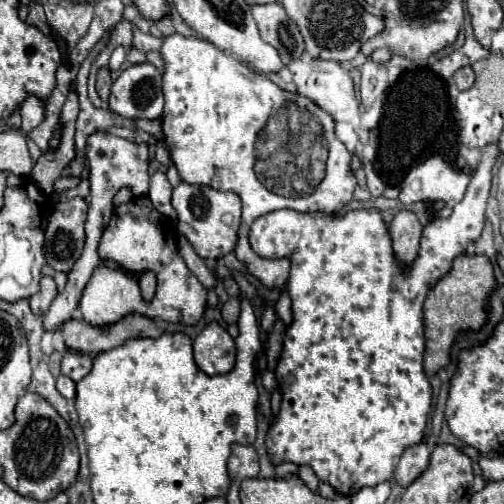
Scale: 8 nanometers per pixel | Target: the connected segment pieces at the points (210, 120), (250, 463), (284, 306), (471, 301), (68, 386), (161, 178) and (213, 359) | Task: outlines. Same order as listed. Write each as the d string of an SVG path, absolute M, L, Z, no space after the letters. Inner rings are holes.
M171 34L163 38L161 58L165 62L163 72L163 96L165 110L161 116L163 140L171 154L179 176L187 184L209 184L213 174L221 176L221 190L235 192L243 202L239 240L235 246L235 256L241 262L247 262L253 276L257 276L267 288L283 286L289 278L291 262L287 258L269 260L255 254L249 246L249 226L259 218L273 210L291 208L295 212L327 212L335 214L345 208L353 200L353 190L357 186L355 174L349 166L351 152L345 144L335 136L335 124L331 114L323 112L319 106L309 102L307 98L287 92L273 84L265 74L251 70L239 58L215 48L211 42L201 38L187 38L181 34ZM283 102L299 102L299 106L307 106L311 114L317 114L323 134L327 134L327 178L319 182L315 194L307 198L279 198L279 194L271 194L259 178L255 178L255 134L263 130L263 122L283 106Z
M233 444L227 468L229 468L231 478L241 478L241 480L243 478L255 478L259 474L259 462L257 462L255 448Z
M283 292L281 298L277 300L277 304L275 304L275 312L277 312L277 316L279 316L287 326L291 324L293 314L291 314L291 298L289 298L287 292Z
M461 254L453 260L451 270L429 290L423 320L425 320L425 356L423 370L427 376L435 376L441 368L449 364L451 344L459 330L477 330L487 320L487 300L489 292L495 288L493 266L487 256L469 256Z
M63 374L57 378L57 390L59 390L67 400L73 400L73 398L75 398L75 382L73 382L71 378L63 376Z
M159 170L151 176L149 200L153 202L153 206L155 206L161 214L169 216L171 220L177 218L177 214L175 214L175 210L173 210L173 206L171 206L171 184L167 182L167 176L165 176L163 172L159 172Z
M211 322L193 342L197 366L209 374L227 374L235 366L235 342L223 326Z

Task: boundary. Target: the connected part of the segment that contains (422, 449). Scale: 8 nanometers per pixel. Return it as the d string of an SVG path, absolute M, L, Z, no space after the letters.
M427 444L411 446L403 452L395 468L395 480L405 488L425 472L427 464L429 464L429 446Z

